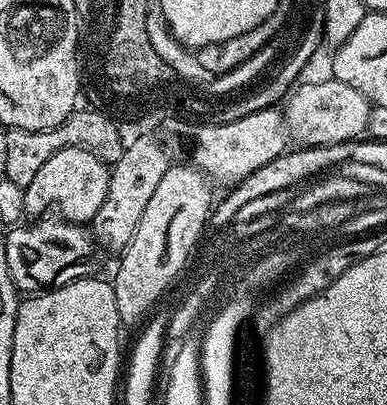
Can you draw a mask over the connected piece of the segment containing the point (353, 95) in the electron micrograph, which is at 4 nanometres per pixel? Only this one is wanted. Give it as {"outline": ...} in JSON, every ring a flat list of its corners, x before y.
{"outline":[[326,77,326,82,302,81,288,95,283,106,288,137,298,147,335,145,360,139,368,131,371,103,351,84,343,84,338,78]]}

